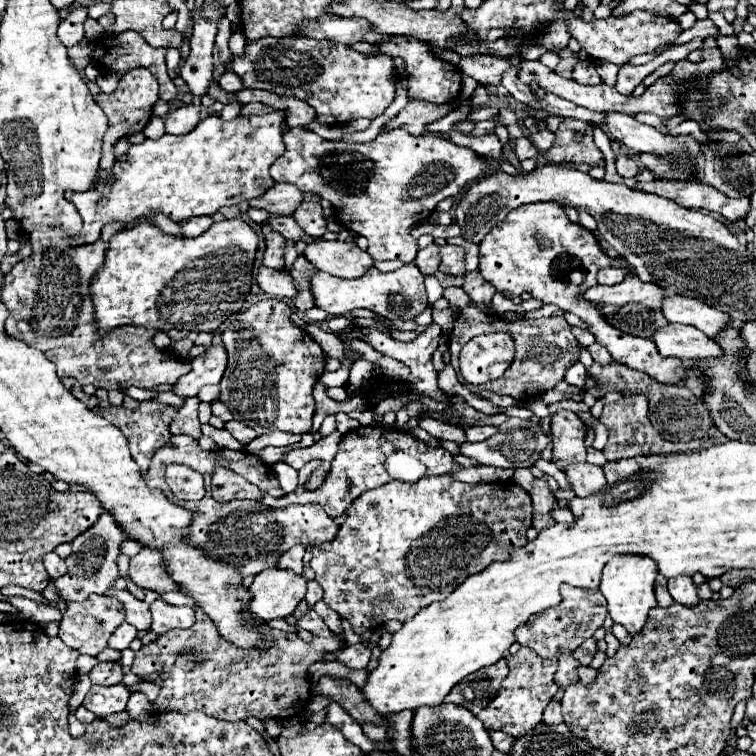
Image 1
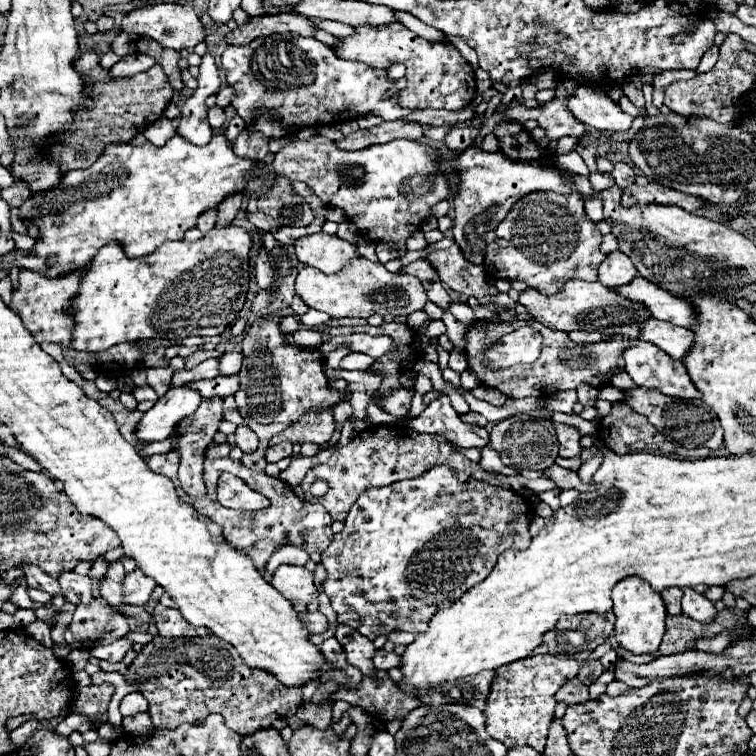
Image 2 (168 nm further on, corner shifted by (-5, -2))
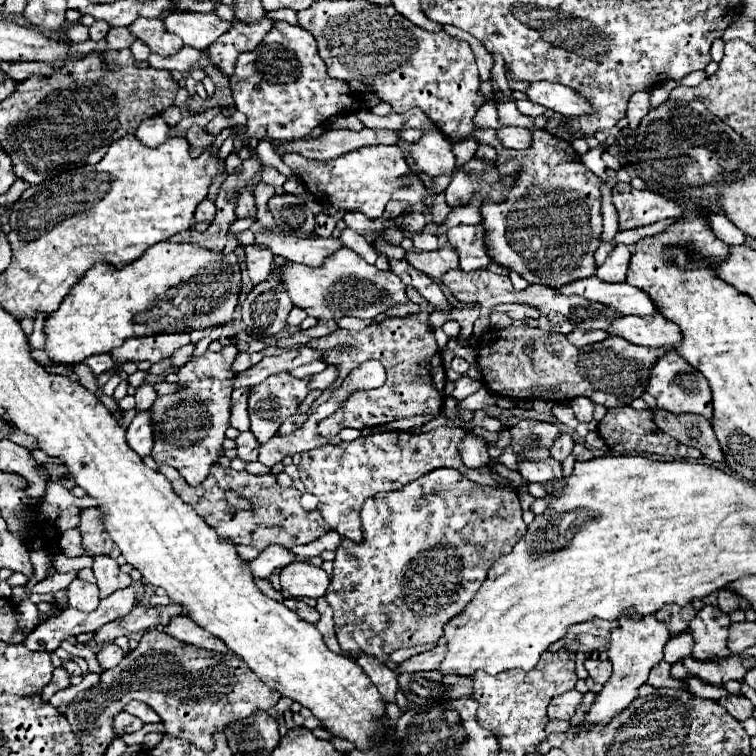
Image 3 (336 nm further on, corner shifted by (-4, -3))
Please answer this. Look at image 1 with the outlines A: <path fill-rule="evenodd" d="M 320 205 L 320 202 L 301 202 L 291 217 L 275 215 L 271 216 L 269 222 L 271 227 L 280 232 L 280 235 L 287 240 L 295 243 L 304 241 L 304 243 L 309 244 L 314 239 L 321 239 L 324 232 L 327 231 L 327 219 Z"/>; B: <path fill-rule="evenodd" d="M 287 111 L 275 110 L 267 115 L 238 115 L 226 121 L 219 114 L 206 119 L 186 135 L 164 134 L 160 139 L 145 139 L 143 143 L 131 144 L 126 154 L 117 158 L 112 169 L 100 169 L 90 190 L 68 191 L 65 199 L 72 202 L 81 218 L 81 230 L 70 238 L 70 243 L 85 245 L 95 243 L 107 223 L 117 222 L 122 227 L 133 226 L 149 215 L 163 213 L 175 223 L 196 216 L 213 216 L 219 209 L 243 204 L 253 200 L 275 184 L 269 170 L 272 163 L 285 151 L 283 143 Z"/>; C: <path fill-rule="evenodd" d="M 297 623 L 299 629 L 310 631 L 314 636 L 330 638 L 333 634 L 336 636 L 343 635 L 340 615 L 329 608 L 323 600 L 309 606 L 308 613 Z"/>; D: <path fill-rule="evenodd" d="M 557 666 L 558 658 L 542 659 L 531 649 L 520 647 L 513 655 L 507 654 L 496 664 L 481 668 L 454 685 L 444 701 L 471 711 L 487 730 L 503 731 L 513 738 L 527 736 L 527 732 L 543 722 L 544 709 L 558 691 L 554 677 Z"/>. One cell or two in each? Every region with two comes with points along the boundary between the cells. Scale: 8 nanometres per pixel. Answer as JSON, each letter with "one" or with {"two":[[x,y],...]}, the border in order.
{"A":{"two":[[291,217],[301,228],[313,239]]},"B":"one","C":{"two":[[309,610],[313,610],[316,613],[332,634]]},"D":{"two":[[505,657],[508,674],[499,686],[495,696],[477,716]]}}

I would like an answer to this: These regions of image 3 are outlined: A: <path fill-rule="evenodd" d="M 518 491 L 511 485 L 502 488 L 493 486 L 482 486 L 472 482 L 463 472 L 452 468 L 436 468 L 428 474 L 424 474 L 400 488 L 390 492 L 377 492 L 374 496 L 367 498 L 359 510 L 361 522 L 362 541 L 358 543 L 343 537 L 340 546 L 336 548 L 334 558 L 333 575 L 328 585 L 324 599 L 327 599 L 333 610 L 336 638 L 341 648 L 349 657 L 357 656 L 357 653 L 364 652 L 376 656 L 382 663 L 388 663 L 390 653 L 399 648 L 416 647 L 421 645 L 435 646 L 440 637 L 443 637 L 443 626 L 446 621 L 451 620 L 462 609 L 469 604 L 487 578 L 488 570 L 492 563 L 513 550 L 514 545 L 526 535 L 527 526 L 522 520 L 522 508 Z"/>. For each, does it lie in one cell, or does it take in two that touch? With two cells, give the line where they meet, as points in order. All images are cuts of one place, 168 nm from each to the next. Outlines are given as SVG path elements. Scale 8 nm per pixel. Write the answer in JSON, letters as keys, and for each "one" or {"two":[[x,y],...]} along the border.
{"A":"one"}

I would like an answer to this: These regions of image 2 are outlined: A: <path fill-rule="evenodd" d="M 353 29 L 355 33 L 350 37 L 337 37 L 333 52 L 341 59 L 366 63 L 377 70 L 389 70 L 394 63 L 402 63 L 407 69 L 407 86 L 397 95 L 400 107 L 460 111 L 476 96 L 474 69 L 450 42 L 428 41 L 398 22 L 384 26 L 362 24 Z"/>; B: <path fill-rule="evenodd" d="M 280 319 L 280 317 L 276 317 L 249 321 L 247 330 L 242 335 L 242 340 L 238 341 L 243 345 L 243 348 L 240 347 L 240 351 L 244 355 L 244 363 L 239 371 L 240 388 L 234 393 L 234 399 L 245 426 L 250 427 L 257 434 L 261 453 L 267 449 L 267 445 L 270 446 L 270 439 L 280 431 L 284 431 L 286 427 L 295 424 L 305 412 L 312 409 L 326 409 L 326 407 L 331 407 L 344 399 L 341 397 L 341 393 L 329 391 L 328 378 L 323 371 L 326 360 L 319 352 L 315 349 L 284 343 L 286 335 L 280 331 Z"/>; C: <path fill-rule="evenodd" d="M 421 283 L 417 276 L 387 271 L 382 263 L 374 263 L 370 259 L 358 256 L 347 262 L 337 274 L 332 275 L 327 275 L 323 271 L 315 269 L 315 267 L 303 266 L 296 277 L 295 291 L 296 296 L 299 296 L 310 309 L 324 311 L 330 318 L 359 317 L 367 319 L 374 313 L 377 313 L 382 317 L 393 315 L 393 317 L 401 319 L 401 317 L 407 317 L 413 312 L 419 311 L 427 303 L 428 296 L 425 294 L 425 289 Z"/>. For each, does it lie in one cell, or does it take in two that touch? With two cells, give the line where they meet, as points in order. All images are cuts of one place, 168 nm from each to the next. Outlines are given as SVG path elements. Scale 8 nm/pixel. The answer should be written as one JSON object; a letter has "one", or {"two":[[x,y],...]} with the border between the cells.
{"A":"one","B":"one","C":"one"}

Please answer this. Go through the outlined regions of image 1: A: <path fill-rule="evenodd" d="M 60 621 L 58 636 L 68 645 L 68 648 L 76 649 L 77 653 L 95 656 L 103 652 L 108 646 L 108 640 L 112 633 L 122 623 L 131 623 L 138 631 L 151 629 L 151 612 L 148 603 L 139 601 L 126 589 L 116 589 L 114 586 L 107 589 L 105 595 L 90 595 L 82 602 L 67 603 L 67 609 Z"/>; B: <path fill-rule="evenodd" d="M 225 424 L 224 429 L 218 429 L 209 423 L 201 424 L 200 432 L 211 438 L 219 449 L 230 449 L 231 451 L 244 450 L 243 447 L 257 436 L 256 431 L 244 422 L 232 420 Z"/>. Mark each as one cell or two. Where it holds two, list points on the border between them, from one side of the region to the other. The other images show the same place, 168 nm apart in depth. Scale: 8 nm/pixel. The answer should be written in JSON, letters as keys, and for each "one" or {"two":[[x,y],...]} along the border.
{"A":{"two":[[107,594],[113,596],[122,606],[125,612],[125,621]]},"B":{"two":[[225,427],[234,437],[244,445]]}}

